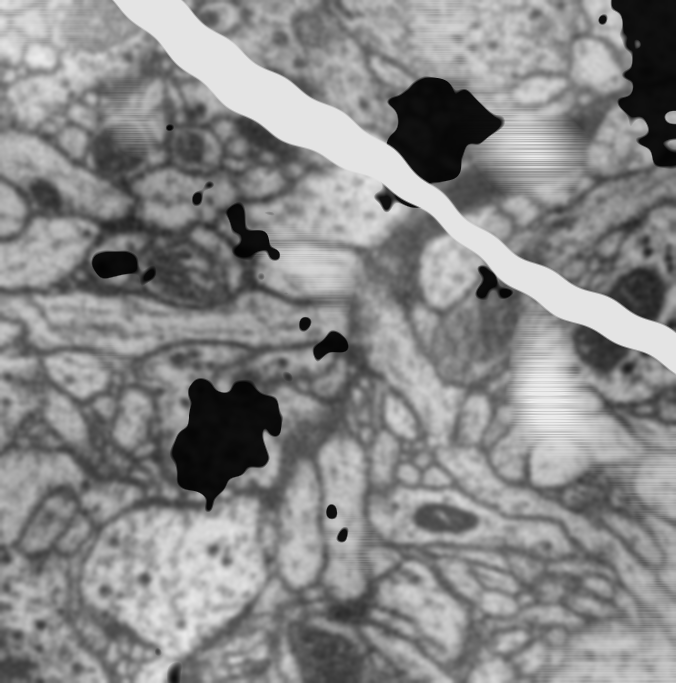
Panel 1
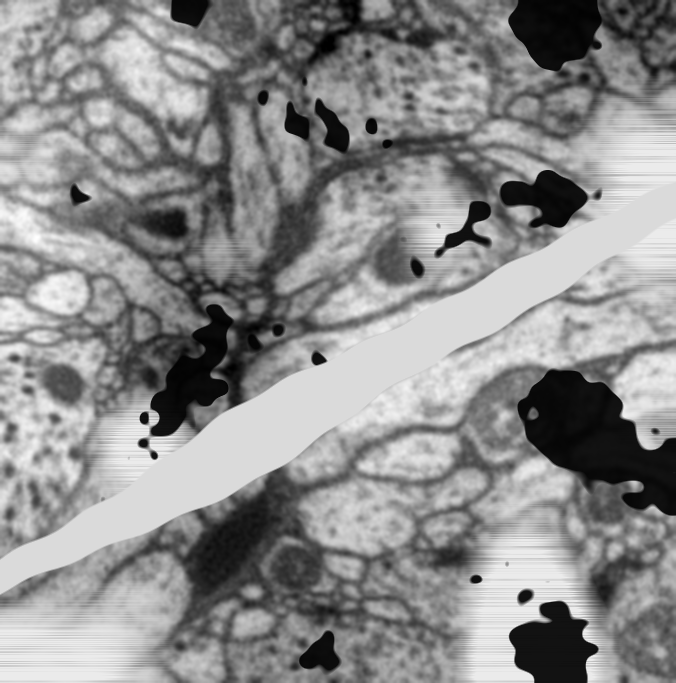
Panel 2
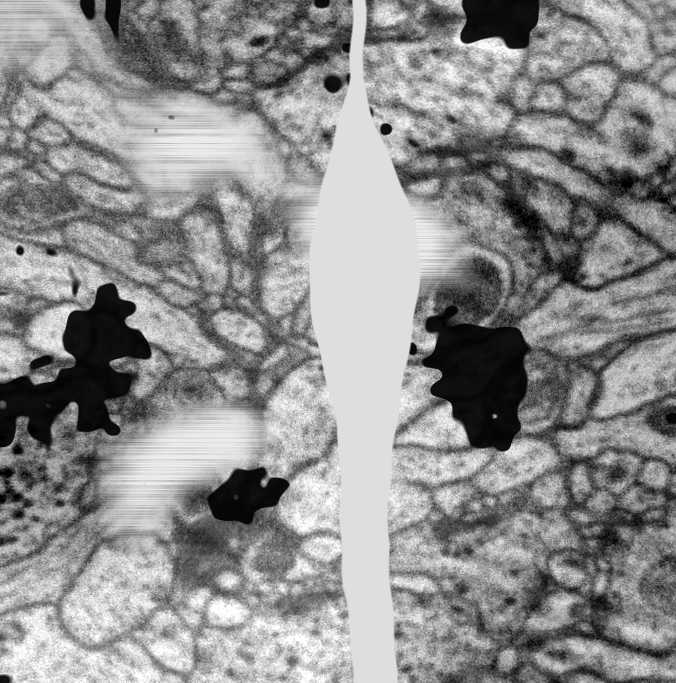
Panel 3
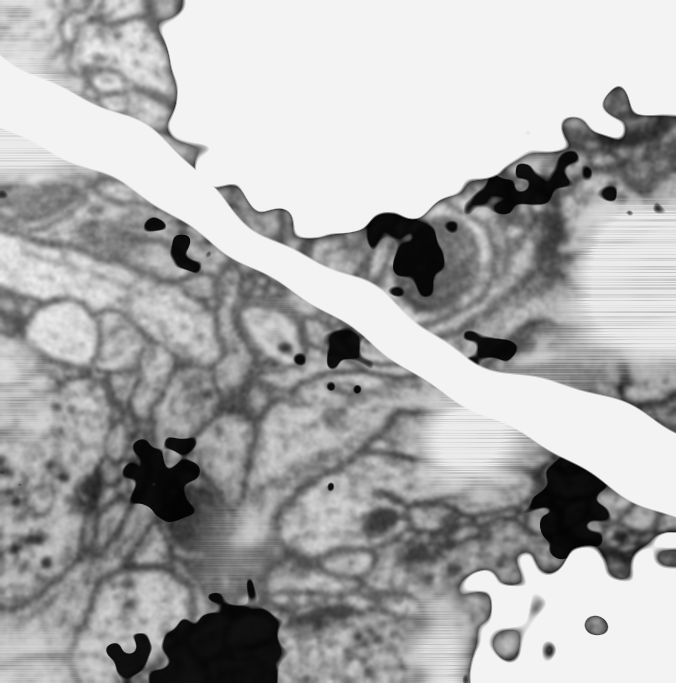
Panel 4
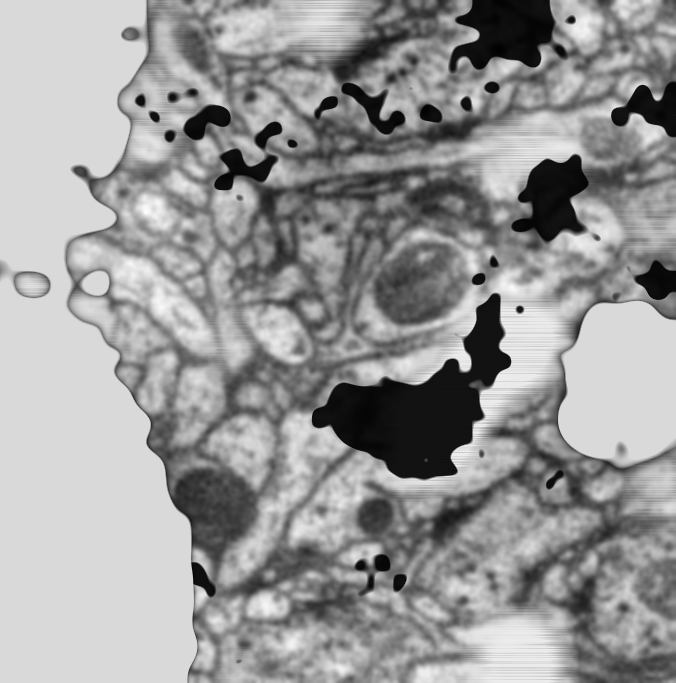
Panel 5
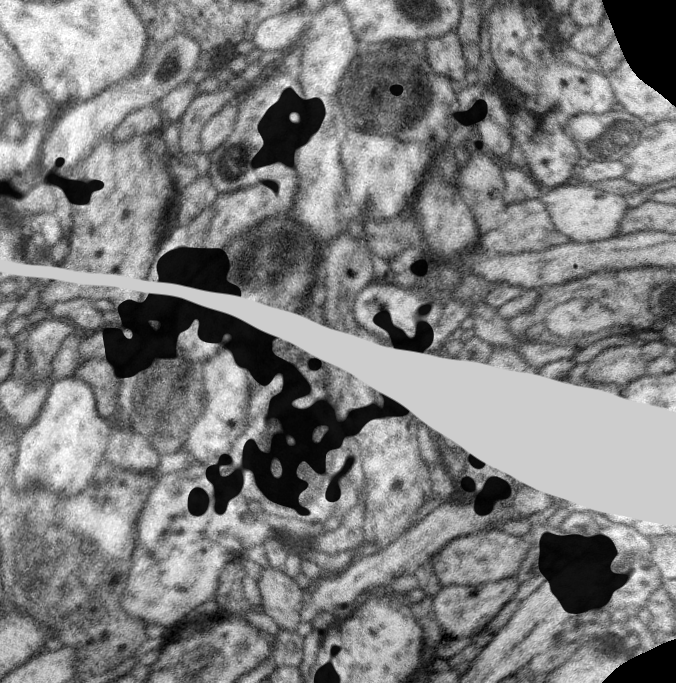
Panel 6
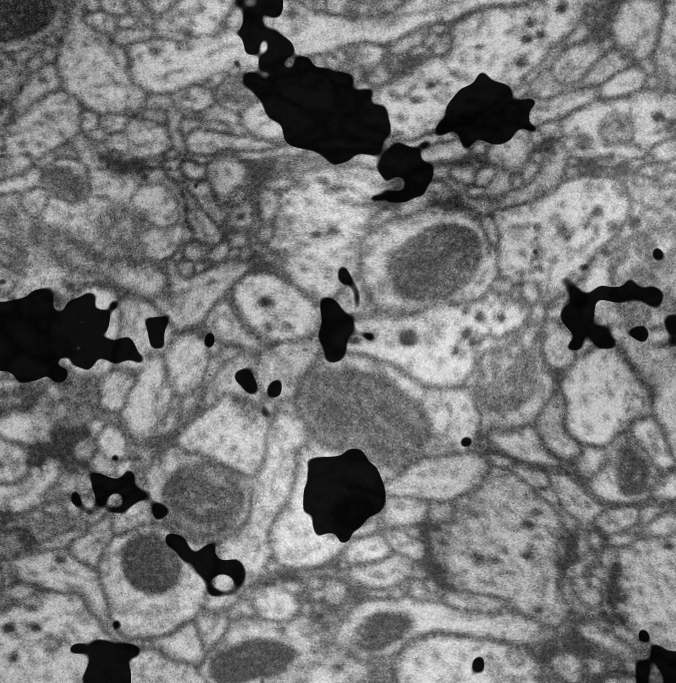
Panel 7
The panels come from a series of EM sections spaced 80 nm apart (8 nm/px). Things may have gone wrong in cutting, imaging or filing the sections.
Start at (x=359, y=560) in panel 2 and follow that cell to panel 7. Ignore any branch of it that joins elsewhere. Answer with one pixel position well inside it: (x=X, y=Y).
(x=366, y=550)

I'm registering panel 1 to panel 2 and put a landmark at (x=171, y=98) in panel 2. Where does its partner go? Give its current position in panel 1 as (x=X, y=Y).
(x=419, y=599)

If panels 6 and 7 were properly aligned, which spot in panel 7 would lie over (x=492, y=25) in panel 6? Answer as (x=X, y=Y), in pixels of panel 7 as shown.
(x=72, y=532)

